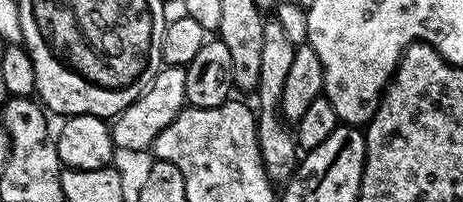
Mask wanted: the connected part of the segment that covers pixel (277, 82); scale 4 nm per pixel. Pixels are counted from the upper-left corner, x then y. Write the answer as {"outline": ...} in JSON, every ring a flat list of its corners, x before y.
{"outline":[[273,17,266,20,265,33,261,36,261,81,257,81,253,95,254,98,259,98,255,128,257,129,261,161,268,179,275,185,286,184,297,166,295,132,279,112,281,93,285,90,285,81,293,62,296,46,293,41,289,41,285,29,281,29,281,21,277,21]]}

